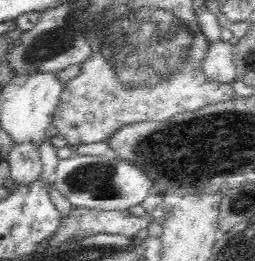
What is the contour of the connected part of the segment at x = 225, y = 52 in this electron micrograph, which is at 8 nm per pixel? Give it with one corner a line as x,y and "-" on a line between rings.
223,40
209,42
201,61
201,70
214,82
232,83
235,80
232,45

